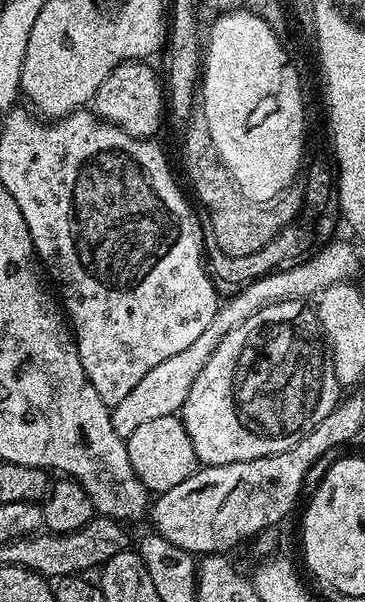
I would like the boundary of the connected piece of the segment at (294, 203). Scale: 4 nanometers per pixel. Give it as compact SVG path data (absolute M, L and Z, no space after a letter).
M182 140L180 147L180 160L184 163L184 172L188 175L187 187L192 187L191 195L200 199L200 204L204 207L204 212L208 215L208 224L206 220L207 231L214 234L214 242L218 242L218 250L222 250L222 254L230 254L234 258L242 258L246 254L254 254L254 250L262 250L262 246L266 246L266 242L270 242L270 238L274 238L274 234L278 234L286 226L296 223L297 216L304 206L306 199L303 191L289 191L283 196L275 196L266 202L250 202L238 190L238 186L233 182L228 168L220 161L220 156L212 156L212 145L208 144L208 140Z

